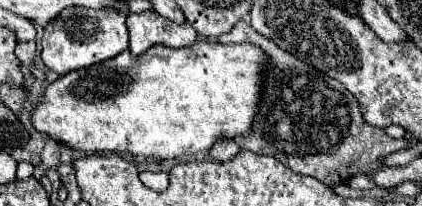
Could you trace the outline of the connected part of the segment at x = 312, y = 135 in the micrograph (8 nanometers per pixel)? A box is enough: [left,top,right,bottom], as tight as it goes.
[218,20,406,186]

